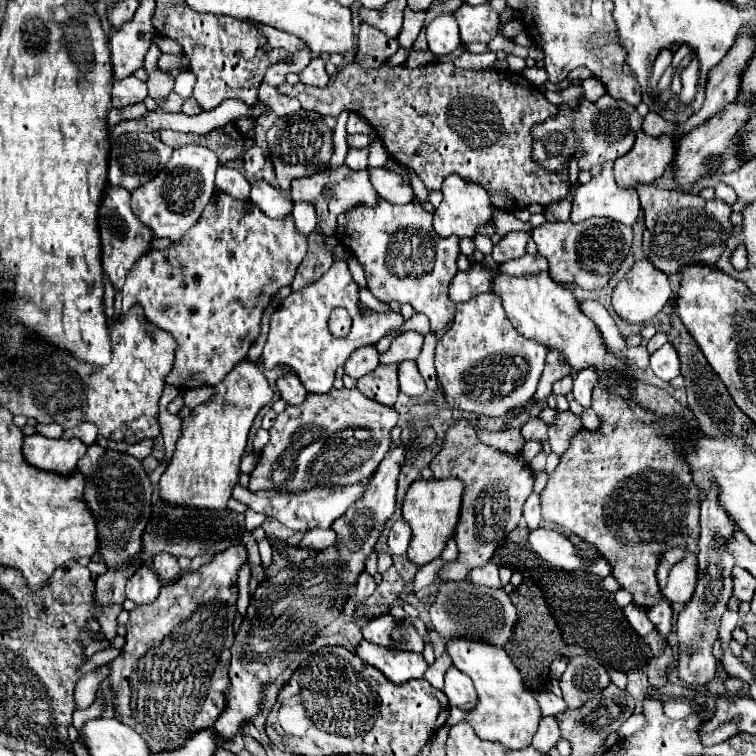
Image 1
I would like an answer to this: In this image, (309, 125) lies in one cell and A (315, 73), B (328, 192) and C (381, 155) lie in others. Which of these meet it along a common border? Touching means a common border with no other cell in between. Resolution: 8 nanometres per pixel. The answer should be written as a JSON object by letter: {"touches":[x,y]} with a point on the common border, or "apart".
{"A":"apart","B":{"touches":[298,177]},"C":"apart"}

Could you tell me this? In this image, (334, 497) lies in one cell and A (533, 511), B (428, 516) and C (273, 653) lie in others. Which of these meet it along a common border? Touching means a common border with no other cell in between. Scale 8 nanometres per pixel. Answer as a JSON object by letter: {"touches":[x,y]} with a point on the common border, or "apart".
{"A":"apart","B":"apart","C":{"touches":[352,503]}}

